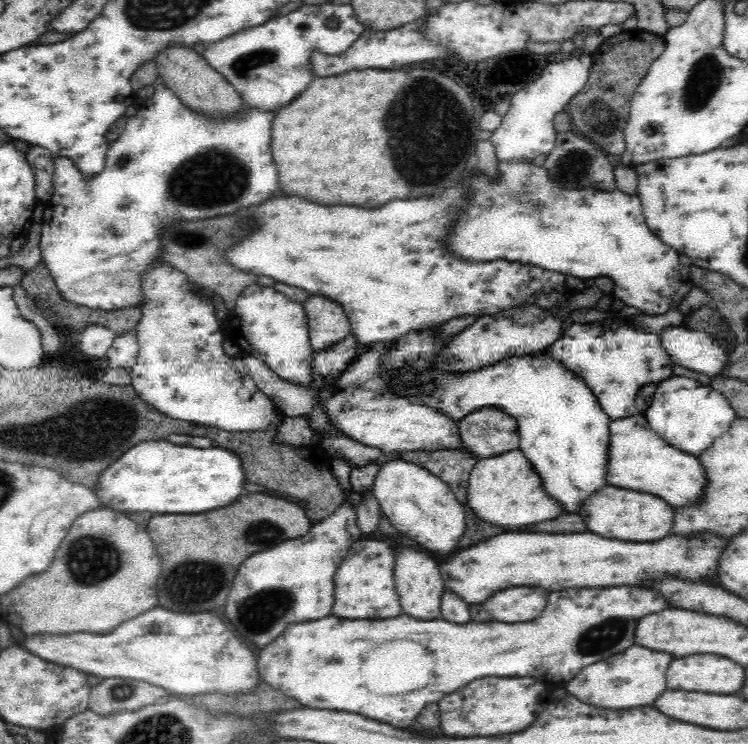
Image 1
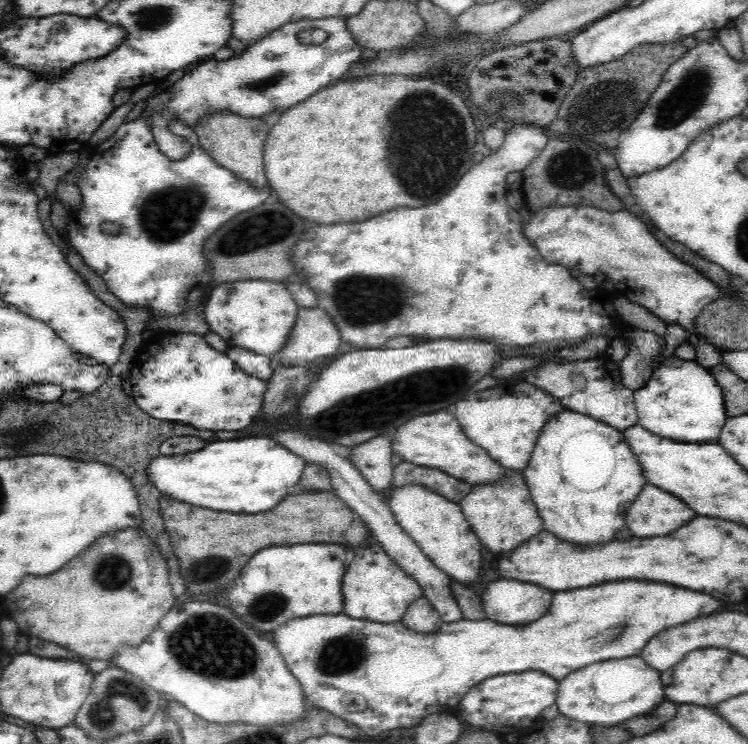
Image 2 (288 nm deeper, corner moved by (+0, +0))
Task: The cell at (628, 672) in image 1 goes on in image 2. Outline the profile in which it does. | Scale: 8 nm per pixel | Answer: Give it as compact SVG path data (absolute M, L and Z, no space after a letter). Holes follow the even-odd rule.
M640 656L596 662L576 670L572 676L560 680L556 698L558 712L564 712L564 716L572 716L572 720L592 720L592 724L602 726L622 724L624 720L632 720L632 716L648 716L646 712L658 704L664 704L662 676Z

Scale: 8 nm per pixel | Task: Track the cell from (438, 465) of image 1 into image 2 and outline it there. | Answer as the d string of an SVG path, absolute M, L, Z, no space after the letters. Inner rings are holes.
M402 462L402 464L394 466L392 484L422 484L456 504L460 504L460 500L464 500L474 488L472 484L458 480L442 470L416 466L412 462Z

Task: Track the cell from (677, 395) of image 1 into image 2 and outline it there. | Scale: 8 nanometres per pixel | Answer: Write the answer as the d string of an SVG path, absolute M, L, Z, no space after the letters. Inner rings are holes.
M676 356L662 358L662 364L654 370L652 380L634 394L638 424L676 442L716 442L728 420L722 398L724 394L718 386L720 384L716 384L714 376L696 360L690 362Z

